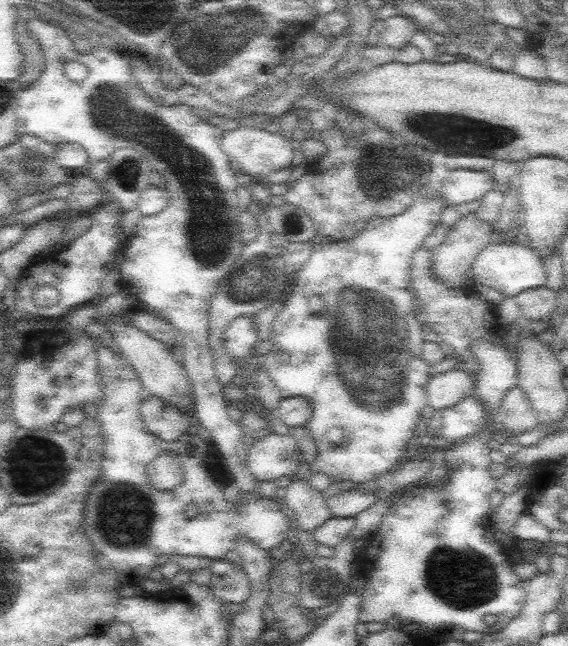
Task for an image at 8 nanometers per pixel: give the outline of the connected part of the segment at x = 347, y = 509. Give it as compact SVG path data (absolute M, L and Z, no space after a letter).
M347 486L341 494L327 500L327 508L333 518L355 518L357 512L371 508L375 502L375 492L363 492L357 486Z

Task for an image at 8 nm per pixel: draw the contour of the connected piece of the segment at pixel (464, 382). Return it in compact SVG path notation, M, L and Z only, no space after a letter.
M449 370L437 376L431 376L427 384L427 402L433 410L445 410L461 402L463 398L475 394L477 374L467 370Z

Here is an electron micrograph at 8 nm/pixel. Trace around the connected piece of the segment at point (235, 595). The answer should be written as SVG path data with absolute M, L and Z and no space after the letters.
M225 558L211 562L209 586L213 594L221 600L229 600L231 604L243 604L251 592L251 582L243 572L243 566L239 562L227 562Z

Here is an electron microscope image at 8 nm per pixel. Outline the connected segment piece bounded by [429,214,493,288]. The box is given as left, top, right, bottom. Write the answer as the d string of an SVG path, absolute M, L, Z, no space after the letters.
M475 214L463 216L451 228L451 232L445 236L445 240L437 248L433 248L429 272L443 286L449 286L449 288L471 288L473 280L469 276L469 266L471 266L473 258L491 242L491 236L493 236L493 228L489 224L485 224L483 220L479 220Z

